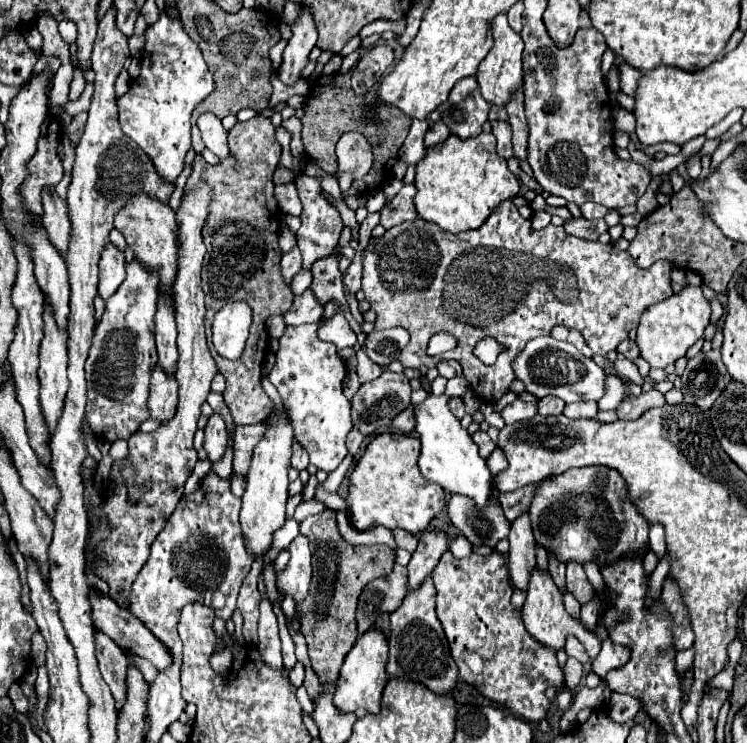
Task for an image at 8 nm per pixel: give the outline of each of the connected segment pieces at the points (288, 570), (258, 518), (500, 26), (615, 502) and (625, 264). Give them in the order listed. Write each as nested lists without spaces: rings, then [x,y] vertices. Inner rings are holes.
[[[299,535],[289,545],[291,559],[287,567],[277,573],[277,589],[285,595],[291,595],[295,599],[295,605],[305,601],[305,595],[309,593],[311,577],[313,577],[313,563],[311,563],[311,549],[309,539],[305,535]]]
[[[285,403],[281,407],[275,407],[273,413],[269,413],[265,425],[269,425],[269,429],[265,431],[265,437],[257,443],[257,449],[253,451],[253,461],[247,473],[247,489],[241,507],[241,529],[245,535],[247,551],[253,557],[269,551],[273,533],[285,523],[285,503],[289,497],[287,471],[291,467],[291,455],[293,455],[291,445],[295,441],[293,421],[289,421],[289,415],[285,413]]]
[[[497,15],[491,23],[491,31],[495,37],[495,45],[489,51],[489,55],[481,61],[479,71],[477,71],[477,83],[479,83],[479,91],[483,91],[485,101],[497,105],[497,107],[505,107],[513,93],[523,85],[523,67],[521,67],[521,55],[523,55],[523,41],[521,35],[517,35],[509,23],[507,23],[507,15]]]
[[[581,467],[581,469],[569,469],[549,481],[541,481],[539,487],[537,485],[525,485],[525,489],[517,489],[509,495],[499,495],[499,503],[503,507],[503,513],[509,521],[515,521],[521,513],[525,513],[529,509],[531,515],[531,523],[533,523],[533,533],[535,539],[549,551],[553,551],[561,561],[571,561],[567,565],[567,589],[575,595],[575,599],[583,605],[587,603],[595,591],[591,587],[591,583],[587,581],[587,575],[583,571],[583,565],[577,565],[577,561],[585,563],[585,561],[593,561],[595,557],[601,559],[601,563],[605,561],[615,561],[623,555],[631,555],[641,551],[643,547],[647,547],[647,533],[649,533],[649,523],[645,521],[645,517],[641,517],[641,513],[637,513],[637,509],[633,509],[633,503],[629,501],[629,495],[625,493],[625,479],[621,477],[621,473],[617,473],[615,469],[605,469],[605,467]]]
[[[503,201],[489,219],[473,231],[451,235],[439,225],[415,219],[387,229],[381,239],[371,239],[365,249],[361,291],[377,313],[375,329],[399,325],[411,333],[411,341],[399,355],[403,367],[433,369],[441,359],[455,359],[461,363],[465,379],[479,397],[485,401],[499,401],[509,393],[509,385],[515,381],[513,357],[517,357],[531,339],[551,335],[557,325],[579,331],[593,353],[607,355],[613,351],[627,339],[629,331],[639,325],[647,307],[673,295],[671,269],[673,265],[669,261],[657,261],[649,269],[639,269],[633,257],[613,243],[585,241],[569,235],[563,227],[547,225],[545,229],[533,231],[531,221],[519,215],[513,201]],[[441,331],[451,333],[457,339],[457,347],[431,357],[427,355],[429,337]],[[487,337],[493,337],[503,349],[493,365],[485,365],[473,355],[475,345]]]

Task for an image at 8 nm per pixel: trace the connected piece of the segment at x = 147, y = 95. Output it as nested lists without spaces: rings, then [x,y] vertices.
[[[161,11],[159,19],[145,33],[141,75],[131,83],[131,89],[117,99],[119,123],[123,133],[131,137],[141,149],[145,149],[145,153],[153,159],[153,165],[161,175],[161,179],[173,181],[183,171],[185,153],[191,149],[191,123],[189,123],[191,113],[205,97],[209,97],[209,93],[213,93],[213,89],[215,89],[215,81],[209,67],[205,65],[199,45],[189,39],[177,15],[171,15],[169,11]]]

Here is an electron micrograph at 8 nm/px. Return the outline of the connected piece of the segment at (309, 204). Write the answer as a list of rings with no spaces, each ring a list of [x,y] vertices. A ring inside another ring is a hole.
[[[301,173],[295,179],[295,187],[297,187],[299,199],[303,203],[301,227],[297,231],[297,245],[299,245],[301,253],[303,253],[303,269],[311,269],[313,261],[333,253],[333,249],[337,247],[337,241],[339,241],[339,233],[343,229],[343,221],[341,221],[339,211],[323,197],[323,189],[321,189],[321,179],[319,177],[311,177],[311,175]]]

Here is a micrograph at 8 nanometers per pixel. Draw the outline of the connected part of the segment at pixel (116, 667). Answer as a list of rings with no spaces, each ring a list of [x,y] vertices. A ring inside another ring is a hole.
[[[95,633],[95,647],[97,647],[97,661],[101,675],[105,677],[105,683],[109,685],[113,697],[115,697],[115,707],[117,711],[125,703],[125,675],[129,661],[123,653],[123,649],[105,633]]]

